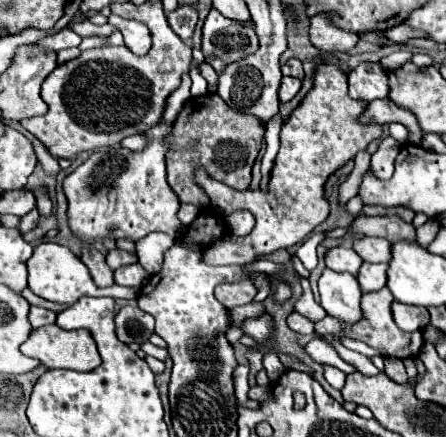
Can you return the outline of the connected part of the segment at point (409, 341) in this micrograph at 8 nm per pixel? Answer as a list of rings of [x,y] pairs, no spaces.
[[[383,287],[383,289],[377,291],[377,293],[365,293],[363,299],[361,299],[363,319],[361,319],[359,323],[355,323],[353,327],[345,327],[345,325],[341,325],[337,319],[333,319],[333,317],[327,315],[325,319],[321,319],[321,321],[315,323],[315,333],[319,333],[319,335],[335,333],[335,335],[341,337],[341,333],[345,331],[349,337],[359,339],[359,341],[367,343],[369,347],[377,349],[383,357],[397,357],[397,359],[417,357],[419,351],[421,351],[421,347],[423,347],[423,337],[421,337],[421,333],[403,333],[403,331],[395,325],[395,321],[393,321],[393,317],[391,317],[391,303],[393,303],[393,295],[391,295],[391,291],[389,291],[387,287]]]

